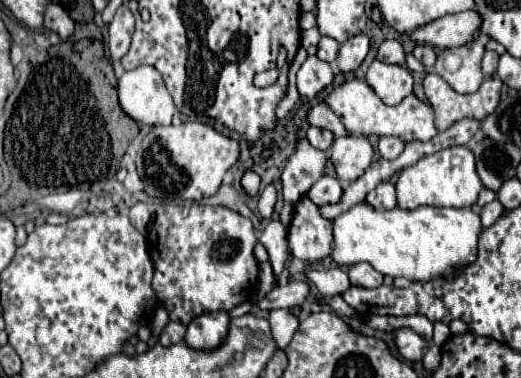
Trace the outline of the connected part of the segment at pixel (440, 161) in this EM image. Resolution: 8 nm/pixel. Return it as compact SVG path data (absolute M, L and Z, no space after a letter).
M449 147L423 157L415 165L405 167L399 173L395 187L397 187L397 205L401 209L417 209L421 205L471 207L477 201L479 191L483 189L475 169L475 157L467 147Z

